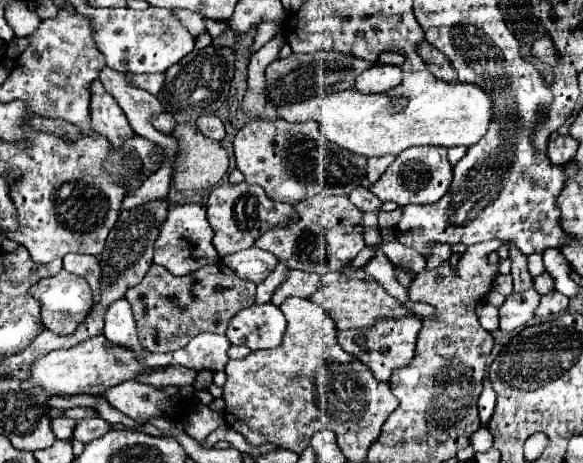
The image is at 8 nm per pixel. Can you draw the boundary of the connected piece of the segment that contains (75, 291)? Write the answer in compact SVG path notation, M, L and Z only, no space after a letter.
M61 270L57 276L39 280L31 288L31 296L41 302L41 320L45 328L55 334L69 334L71 330L75 330L77 322L83 322L83 318L87 316L87 310L91 310L93 306L93 292L87 280L75 274L69 274L67 270Z

